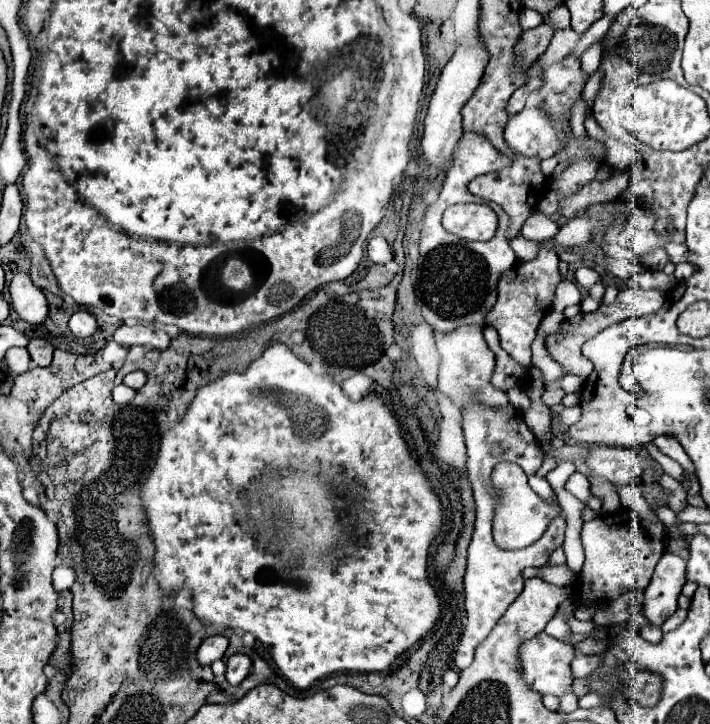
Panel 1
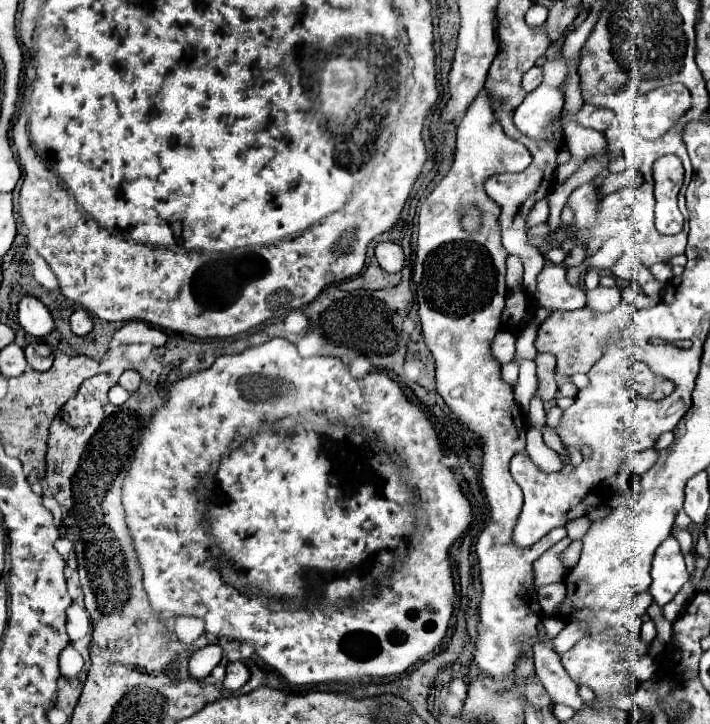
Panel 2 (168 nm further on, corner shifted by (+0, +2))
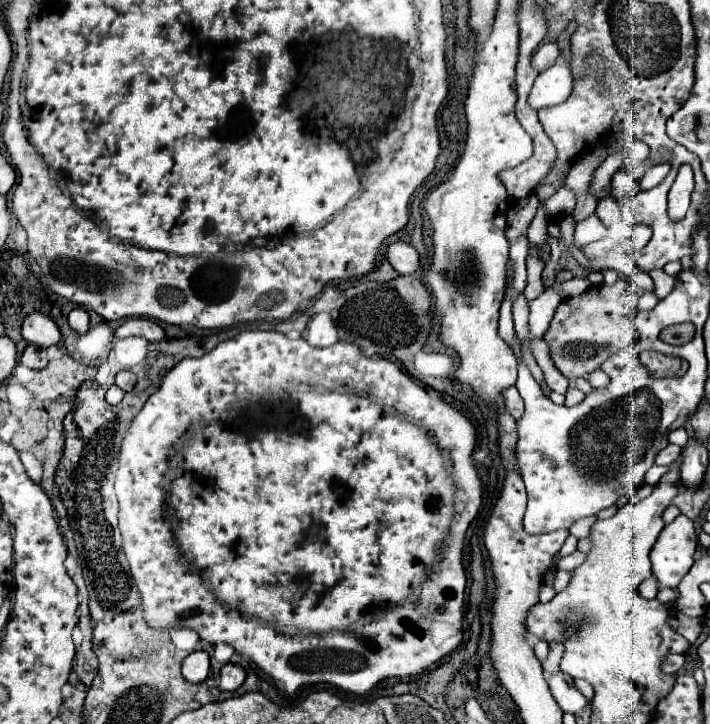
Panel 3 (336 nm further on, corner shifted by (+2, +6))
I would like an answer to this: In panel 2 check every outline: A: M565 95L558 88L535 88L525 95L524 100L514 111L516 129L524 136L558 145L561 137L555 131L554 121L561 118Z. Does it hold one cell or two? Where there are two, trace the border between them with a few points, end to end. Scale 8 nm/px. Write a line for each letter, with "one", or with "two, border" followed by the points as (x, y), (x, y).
A: one

